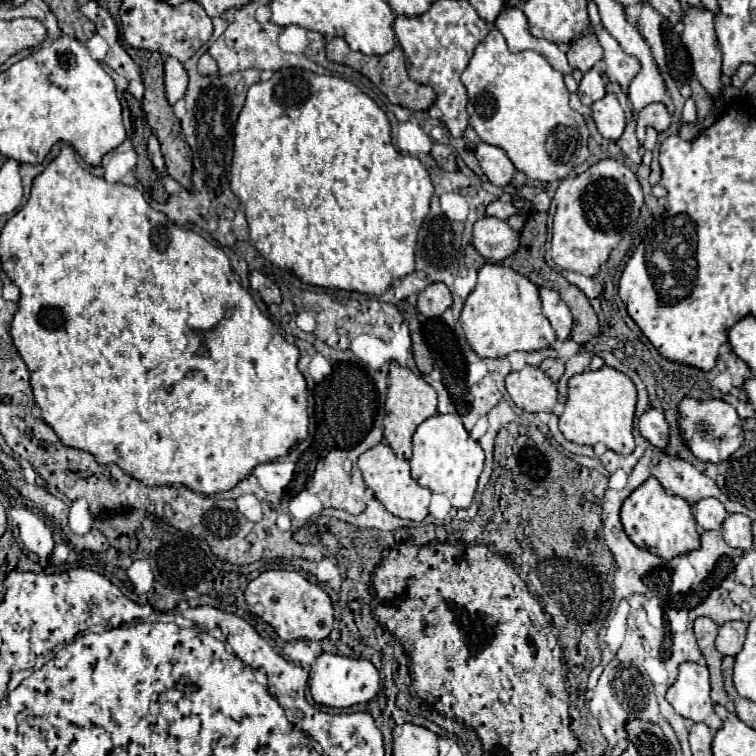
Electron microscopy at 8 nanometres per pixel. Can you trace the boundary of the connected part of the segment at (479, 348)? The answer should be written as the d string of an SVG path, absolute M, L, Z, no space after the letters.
M485 264L479 270L477 288L467 296L461 312L461 326L471 350L481 358L505 358L515 350L545 350L557 340L549 320L541 312L537 286L523 274L499 264Z

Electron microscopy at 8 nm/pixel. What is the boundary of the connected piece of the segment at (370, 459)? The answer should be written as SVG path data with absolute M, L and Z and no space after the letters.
M377 444L373 446L371 450L363 452L359 456L359 462L357 462L361 474L363 474L363 480L365 480L365 486L371 488L375 492L375 498L395 516L399 518L405 518L405 520L413 520L413 522L423 522L427 518L427 508L429 508L429 500L431 500L431 492L427 488L421 488L413 476L411 476L411 468L409 468L409 462L407 460L399 460L393 450L387 446L387 444Z

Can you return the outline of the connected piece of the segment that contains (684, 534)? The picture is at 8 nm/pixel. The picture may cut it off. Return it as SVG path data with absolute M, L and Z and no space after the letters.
M649 478L643 482L621 506L621 522L627 536L639 546L649 550L651 554L661 556L663 560L671 560L675 556L693 552L701 546L701 536L697 532L697 522L691 514L691 506L681 496L669 494L659 480Z

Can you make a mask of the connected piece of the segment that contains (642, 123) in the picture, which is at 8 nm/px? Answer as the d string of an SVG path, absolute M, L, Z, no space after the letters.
M649 104L647 108L643 108L639 112L639 120L637 120L637 138L639 138L639 142L645 140L645 128L647 126L653 126L659 134L669 130L671 116L669 116L667 108L663 108L663 104Z

